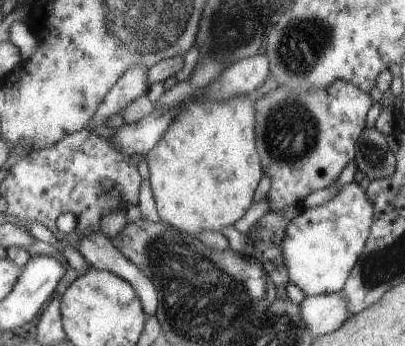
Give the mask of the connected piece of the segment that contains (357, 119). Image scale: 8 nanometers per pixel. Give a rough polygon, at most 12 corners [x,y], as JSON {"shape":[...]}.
{"shape":[[342,79],[255,103],[269,211],[331,184],[371,107]]}

